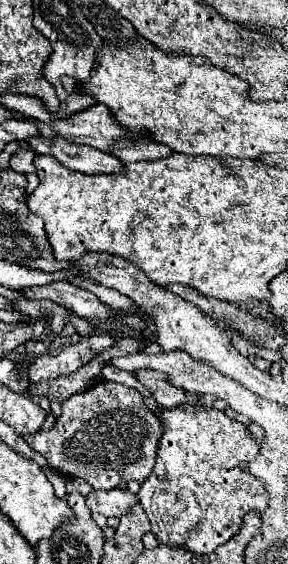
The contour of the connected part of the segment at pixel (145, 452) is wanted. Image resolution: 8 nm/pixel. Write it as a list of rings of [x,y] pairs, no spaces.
[[[104,379],[84,393],[70,397],[50,431],[30,433],[24,441],[42,453],[48,465],[62,475],[80,477],[94,489],[112,489],[130,481],[142,483],[148,479],[156,463],[160,433],[160,421],[146,407],[140,391]]]

